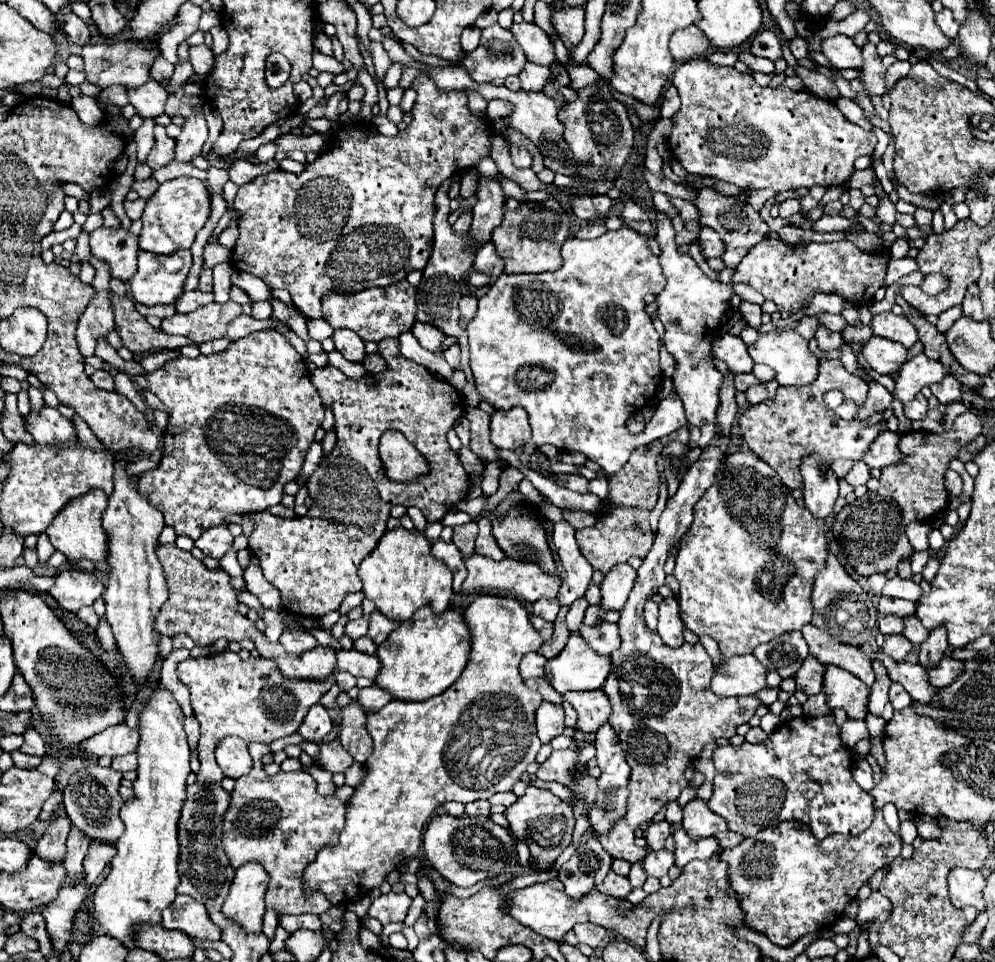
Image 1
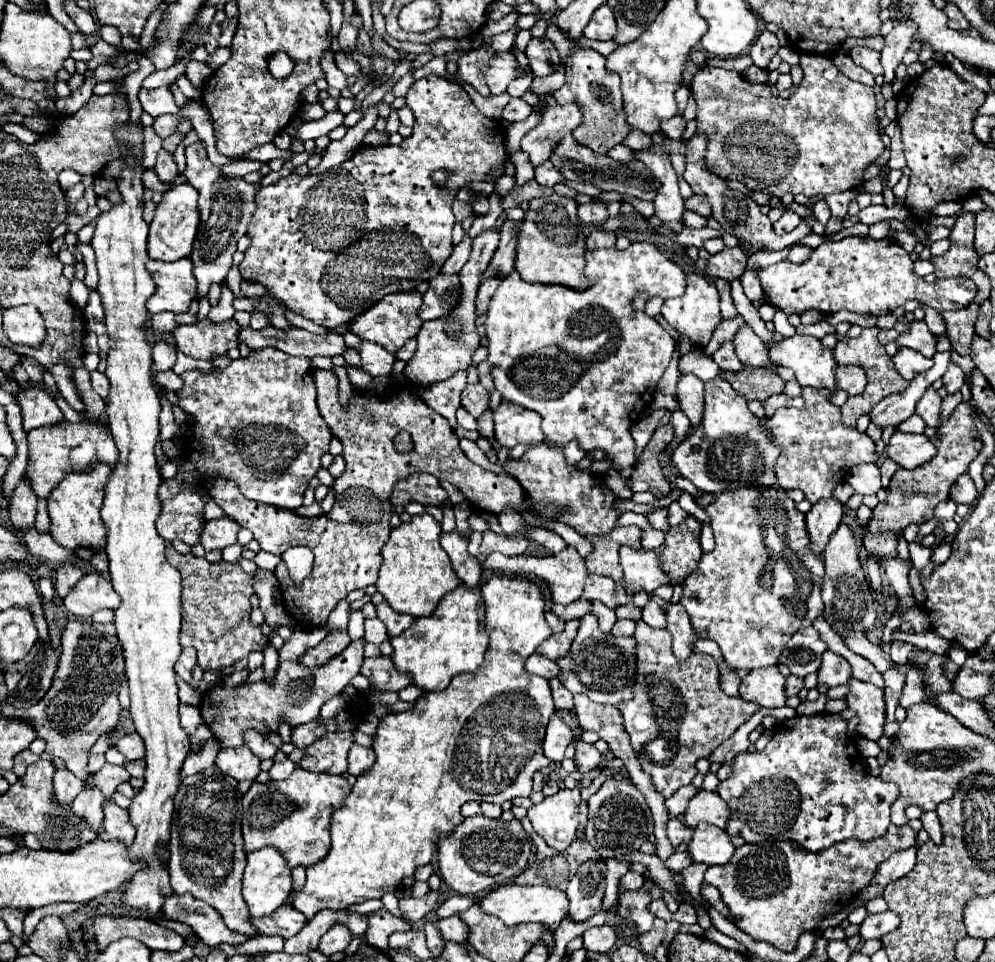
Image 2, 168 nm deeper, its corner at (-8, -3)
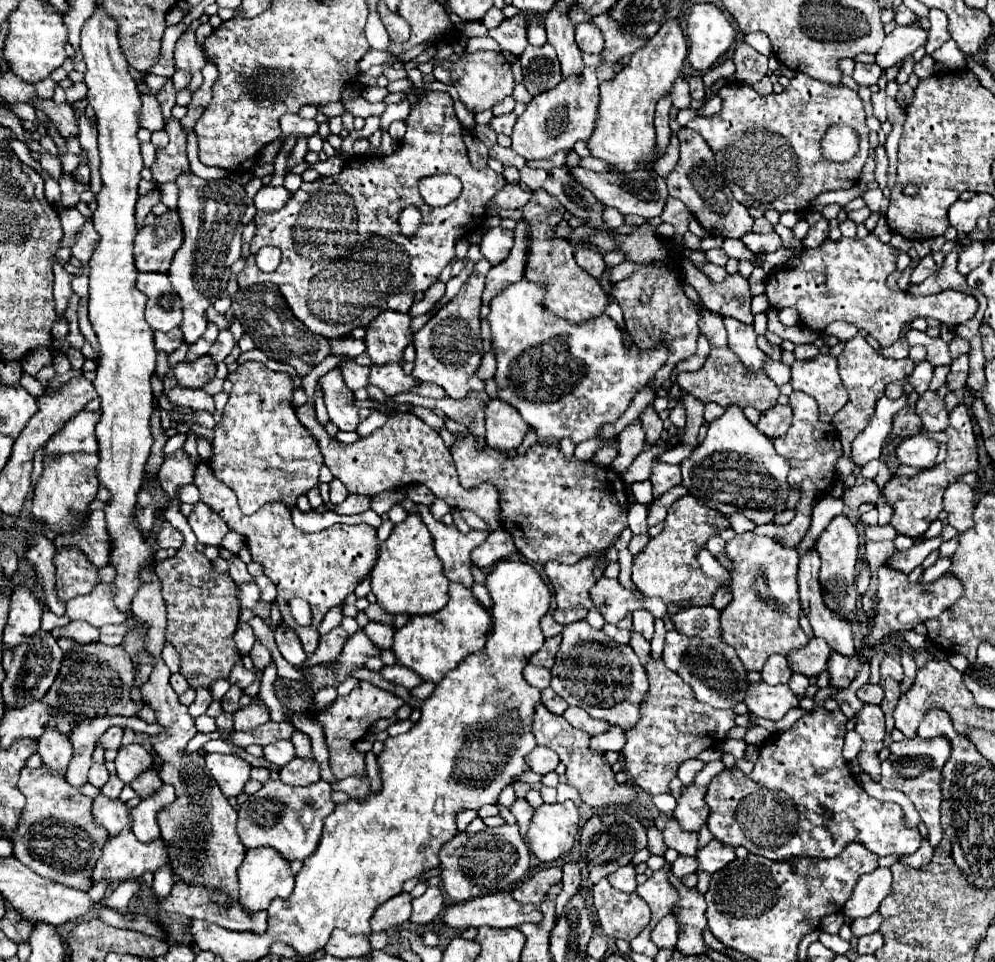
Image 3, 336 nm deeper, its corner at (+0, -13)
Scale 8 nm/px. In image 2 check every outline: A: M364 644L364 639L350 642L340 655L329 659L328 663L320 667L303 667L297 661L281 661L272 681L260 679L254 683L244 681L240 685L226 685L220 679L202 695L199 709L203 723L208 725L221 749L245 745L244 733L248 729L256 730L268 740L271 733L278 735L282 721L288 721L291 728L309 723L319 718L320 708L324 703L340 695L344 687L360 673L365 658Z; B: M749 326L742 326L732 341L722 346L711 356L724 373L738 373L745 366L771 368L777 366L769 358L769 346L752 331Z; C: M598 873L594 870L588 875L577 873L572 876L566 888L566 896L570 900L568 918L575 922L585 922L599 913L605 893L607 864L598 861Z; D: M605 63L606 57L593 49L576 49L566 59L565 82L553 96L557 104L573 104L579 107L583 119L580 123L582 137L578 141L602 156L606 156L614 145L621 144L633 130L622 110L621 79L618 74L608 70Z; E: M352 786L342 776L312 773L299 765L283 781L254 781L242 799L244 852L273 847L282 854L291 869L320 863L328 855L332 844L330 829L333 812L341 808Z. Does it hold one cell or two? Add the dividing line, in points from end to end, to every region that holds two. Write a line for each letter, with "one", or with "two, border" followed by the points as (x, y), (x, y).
A: one
B: two, border (731, 341), (735, 355), (745, 365)
C: one
D: one
E: one

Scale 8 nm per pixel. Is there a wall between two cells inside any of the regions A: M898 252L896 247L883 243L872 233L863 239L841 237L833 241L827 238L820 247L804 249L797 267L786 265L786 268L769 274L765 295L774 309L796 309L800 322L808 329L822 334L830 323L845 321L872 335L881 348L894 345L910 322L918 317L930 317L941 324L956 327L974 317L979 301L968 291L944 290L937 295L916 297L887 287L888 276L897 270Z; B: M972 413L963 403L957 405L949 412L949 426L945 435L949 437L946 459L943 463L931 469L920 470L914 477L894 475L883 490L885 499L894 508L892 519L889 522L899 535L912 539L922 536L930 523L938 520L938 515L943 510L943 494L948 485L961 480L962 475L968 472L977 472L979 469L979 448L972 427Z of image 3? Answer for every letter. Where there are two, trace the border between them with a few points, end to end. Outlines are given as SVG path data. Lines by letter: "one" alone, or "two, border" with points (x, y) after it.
A: one
B: one

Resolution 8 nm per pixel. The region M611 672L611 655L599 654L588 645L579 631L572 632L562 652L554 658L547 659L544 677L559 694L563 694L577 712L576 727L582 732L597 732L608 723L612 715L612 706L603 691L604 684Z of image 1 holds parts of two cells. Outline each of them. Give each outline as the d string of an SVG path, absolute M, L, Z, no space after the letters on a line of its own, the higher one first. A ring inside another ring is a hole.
M579 631L572 632L562 652L547 659L544 677L559 694L571 691L596 691L603 689L611 672L611 655L599 654L588 645Z
M603 689L596 691L571 691L563 695L577 712L576 727L582 732L597 732L600 727L608 723L612 715L612 706L609 704Z

